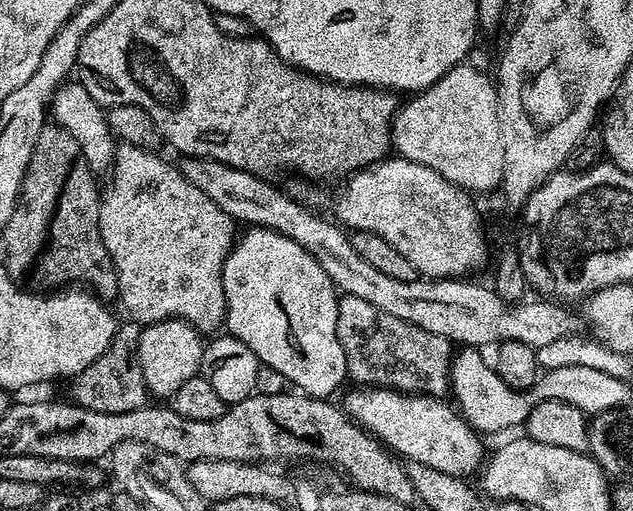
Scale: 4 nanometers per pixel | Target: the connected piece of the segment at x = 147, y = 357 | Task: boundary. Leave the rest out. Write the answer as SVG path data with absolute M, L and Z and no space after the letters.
M171 318L144 326L139 334L137 356L148 392L157 399L170 398L187 379L200 372L204 348L199 331L186 321Z

